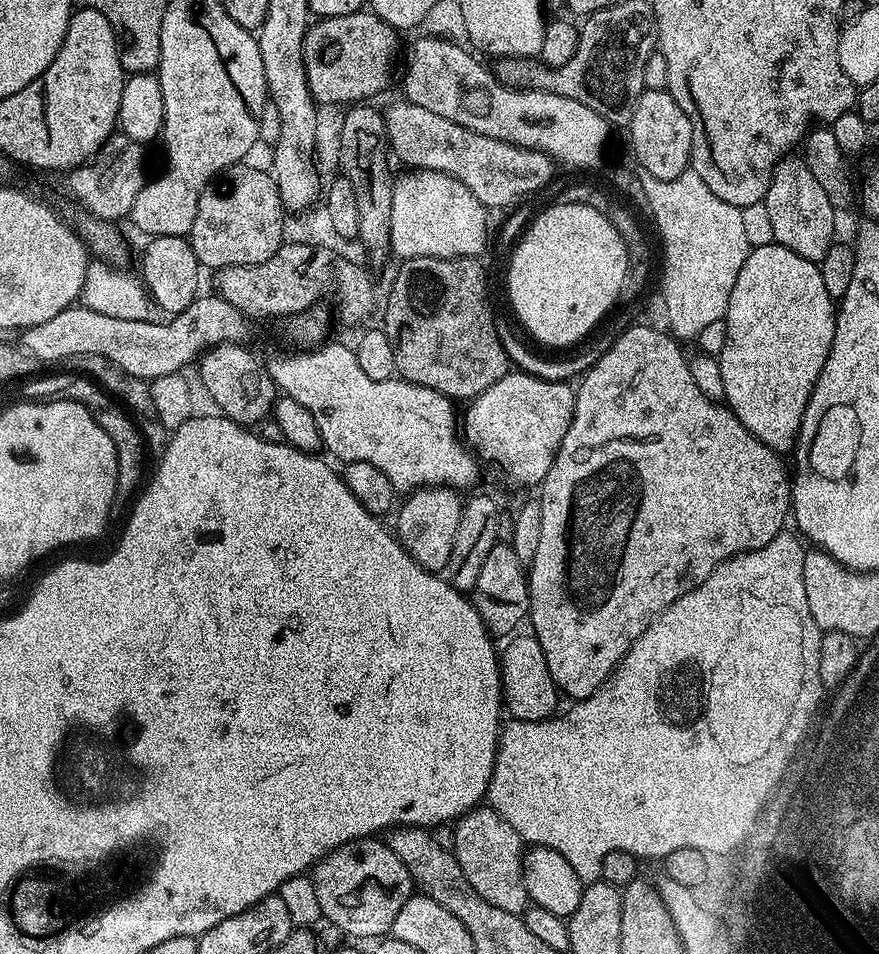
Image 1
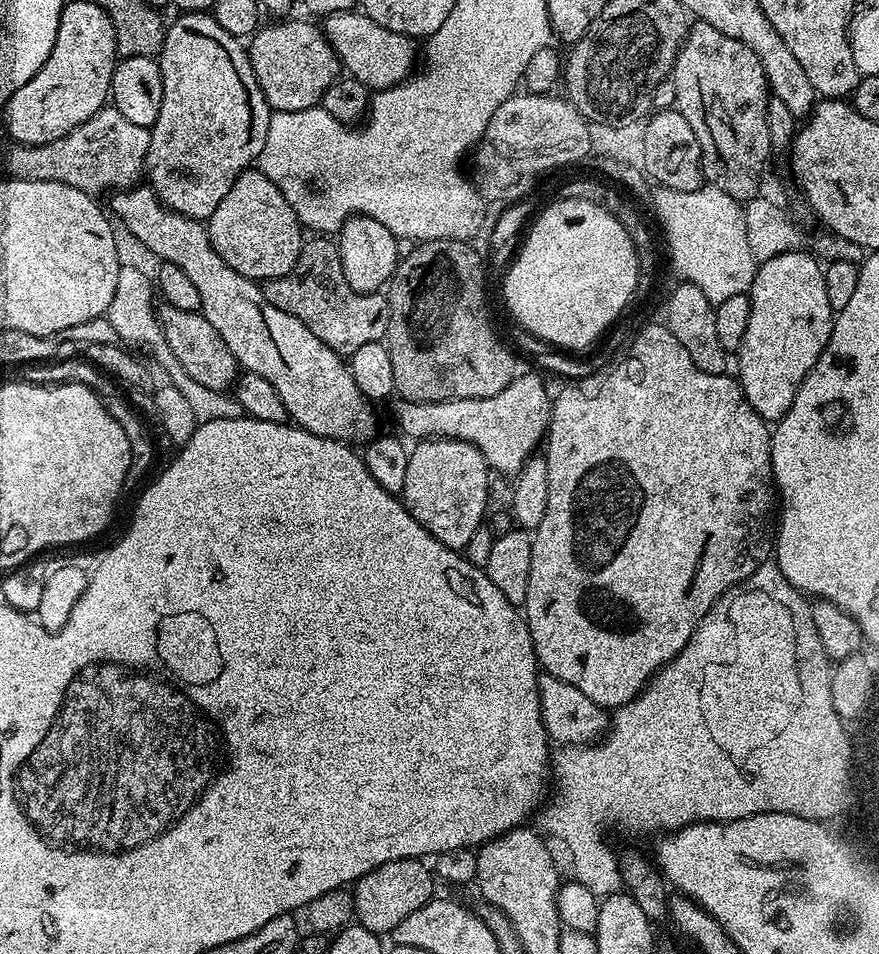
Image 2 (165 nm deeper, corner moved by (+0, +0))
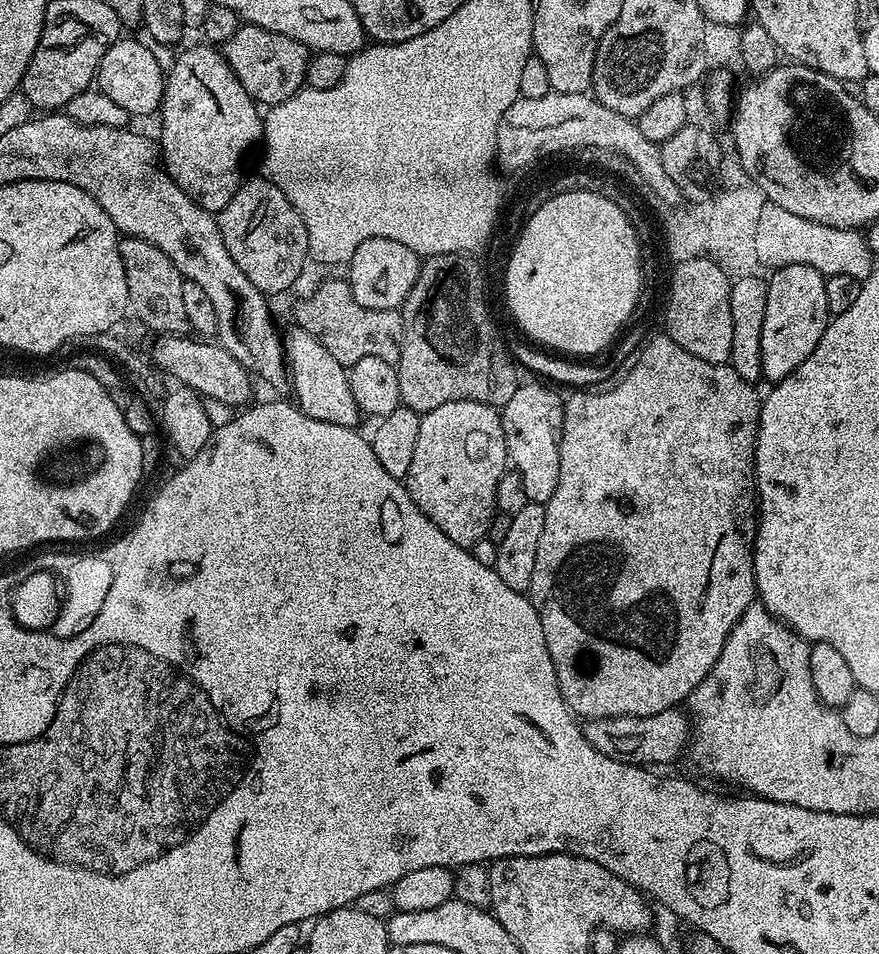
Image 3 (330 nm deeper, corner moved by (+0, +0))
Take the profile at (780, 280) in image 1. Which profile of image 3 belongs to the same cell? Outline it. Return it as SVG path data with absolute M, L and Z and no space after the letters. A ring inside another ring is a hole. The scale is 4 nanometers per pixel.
M801 264L782 266L767 277L766 319L762 321L762 377L765 381L786 378L814 354L814 346L818 346L830 319L825 279L814 266Z

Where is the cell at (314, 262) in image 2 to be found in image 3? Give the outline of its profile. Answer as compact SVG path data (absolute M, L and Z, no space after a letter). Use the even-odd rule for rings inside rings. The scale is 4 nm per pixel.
M347 279L324 280L316 288L313 296L308 296L296 308L295 323L305 328L310 334L317 336L338 358L338 362L350 366L361 358L382 358L386 362L396 364L402 354L402 338L404 337L404 317L397 309L374 310L364 308L350 290Z

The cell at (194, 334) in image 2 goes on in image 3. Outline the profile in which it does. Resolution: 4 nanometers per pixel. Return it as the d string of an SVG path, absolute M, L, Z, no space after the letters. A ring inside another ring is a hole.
M124 236L120 241L120 255L124 257L124 269L126 270L126 282L128 283L128 303L131 311L136 311L136 316L152 331L152 334L162 336L175 336L189 331L186 309L182 302L182 286L185 279L158 250L158 246L150 246L142 238Z

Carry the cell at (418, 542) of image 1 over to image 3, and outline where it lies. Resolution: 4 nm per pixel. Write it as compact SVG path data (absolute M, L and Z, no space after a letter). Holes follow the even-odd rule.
M446 402L446 406L438 406L438 410L430 410L420 417L418 426L418 443L414 445L414 459L410 462L410 470L402 481L410 498L414 498L414 506L450 538L450 542L458 542L458 546L471 549L474 542L485 539L490 522L498 511L496 491L500 488L500 479L504 476L504 467L509 467L508 447L502 430L500 412L482 402Z

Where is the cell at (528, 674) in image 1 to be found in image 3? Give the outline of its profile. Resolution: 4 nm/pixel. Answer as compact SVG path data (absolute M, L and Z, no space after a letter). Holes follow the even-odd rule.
M675 707L670 710L662 710L662 714L654 714L653 716L607 716L601 720L589 719L583 725L584 737L590 742L590 746L594 746L594 750L598 750L604 756L621 760L627 764L638 764L641 766L668 764L683 748L685 751L690 732L689 717L683 711L680 713L680 711L679 707Z

